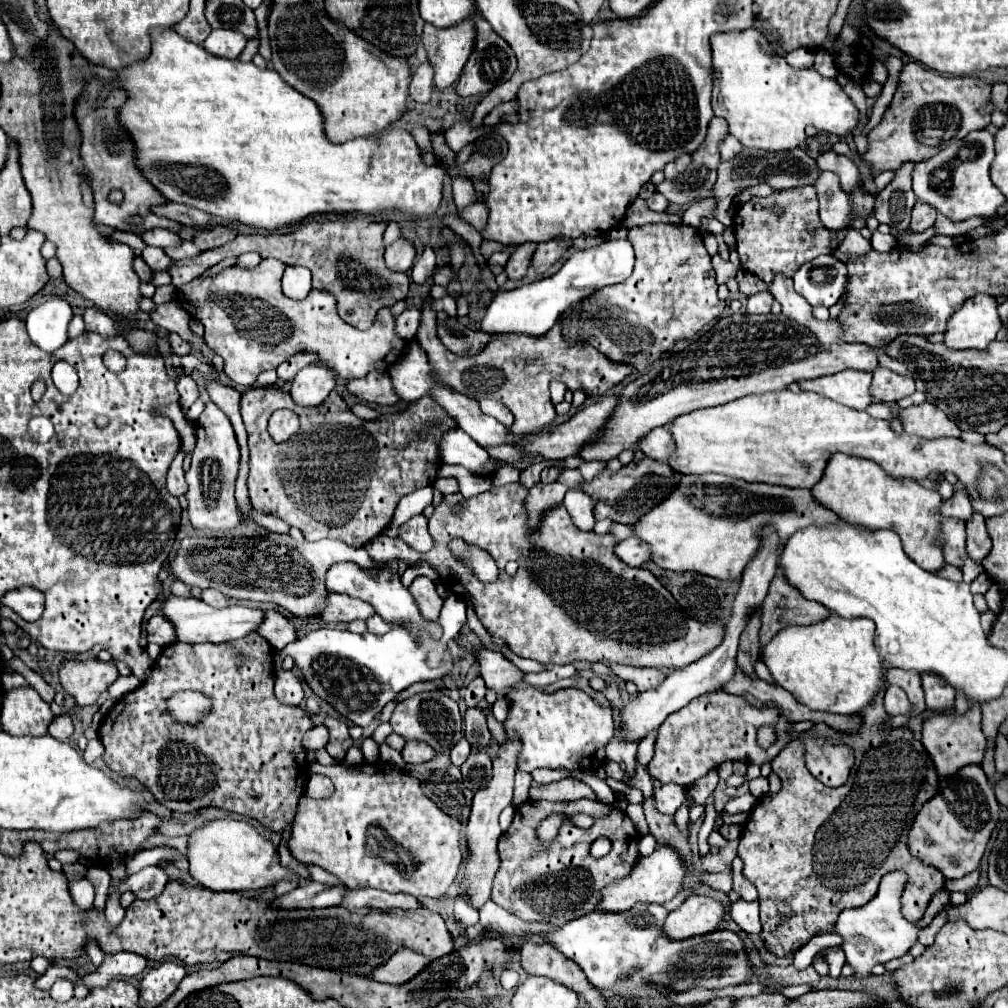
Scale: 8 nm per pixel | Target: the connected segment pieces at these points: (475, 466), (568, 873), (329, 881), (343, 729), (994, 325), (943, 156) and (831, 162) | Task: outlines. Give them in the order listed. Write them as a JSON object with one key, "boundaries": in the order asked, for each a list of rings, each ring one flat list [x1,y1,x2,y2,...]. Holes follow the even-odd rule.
{"boundaries":[[[450,429,440,439,440,459,448,465,462,465,468,471,480,471,488,463,490,455,484,447,476,445,468,433,462,429]],[[590,799,562,803,526,801,516,807,512,825,500,837,498,853,502,863,494,879,492,901,524,921,546,921,552,925,564,925,576,917,594,911,604,885,618,881,618,877,628,877,638,861,638,841,640,835,630,817,606,803],[578,811,590,813,594,817,594,825,590,829,578,829,568,821,568,817],[552,813,564,815,560,831,554,841,540,841,536,829,540,827,542,819,550,817],[598,837,610,839,612,849,606,857,594,859,590,855,590,845]],[[314,865,305,866,308,868,312,880,327,885,344,887,344,884,336,876,332,875,331,873,328,873,326,870]],[[326,717,324,725,330,731,330,741,326,745,326,751,330,753,332,759,342,761,346,757,348,749,354,745,354,741,352,741,352,737,348,733,348,725,344,721,340,721,340,719,334,719,334,717]],[[976,295,968,299,950,319,944,331,948,349,986,349,996,339,1002,321,998,317,996,299,992,295]],[[986,129,970,133,968,137,954,141,940,149,932,159,920,161,912,171,912,189,922,203,932,205,952,221,968,217,992,217,994,211,1004,205,1004,195,998,193,990,181,990,163,994,161,994,135]],[[832,149,830,151,824,151,816,157,816,163,822,171,832,171,840,177,840,183,842,183,842,189,844,191,852,191,856,187,856,181,858,181,858,167,846,157,846,155,838,155,834,153]]]}

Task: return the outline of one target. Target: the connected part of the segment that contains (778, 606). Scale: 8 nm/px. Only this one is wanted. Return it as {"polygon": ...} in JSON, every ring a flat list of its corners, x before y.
{"polygon":[[776,575,762,603,760,643,766,645,780,629,788,625,814,625,828,617,828,609,816,601,808,601,798,589,788,585,784,575]]}

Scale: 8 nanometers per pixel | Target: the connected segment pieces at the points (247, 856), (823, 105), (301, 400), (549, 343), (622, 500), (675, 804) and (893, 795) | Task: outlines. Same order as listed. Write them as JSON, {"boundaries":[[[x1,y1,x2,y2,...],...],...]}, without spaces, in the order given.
{"boundaries":[[[212,819,192,831,188,835,188,851,186,851,188,863,190,863,190,875,210,891,252,891,252,889,264,889,268,885,276,885,282,879,296,879,300,885,306,883,302,877,298,877,294,871,284,869,280,865,278,853,272,847,268,839,258,835,258,831,236,819]],[[756,27,732,33,716,33,710,37,712,47,712,109,716,117,728,121,728,131,744,145,766,151,788,151,800,147,806,141,806,127,834,133,844,137,858,123,858,109,852,99,846,97,844,89,834,81,822,77,814,69,794,69,780,57,768,43,762,31]],[[308,365,292,381,290,395,298,405,316,407,336,387,336,377,326,365]],[[428,297,422,305,422,319,416,331,416,341,430,357,430,363,434,367,434,379,444,385,450,385,458,393,468,395,472,399,486,399,490,395,498,395,498,401,502,401,514,413,514,425,510,427,510,431,516,435,526,437,532,435,532,431,544,431,554,421,556,411,548,397,550,381,558,379,566,383,570,391,582,389,588,397,600,397,632,373,630,365,610,361,606,355,592,349,590,345,568,345,562,337,562,321,554,325,548,337,534,339,520,335,494,335,490,345,476,357,454,355,436,337,436,313,432,313,430,305,432,297]],[[640,459,638,463,630,463,626,467,622,467,620,471,600,471,590,483,586,483,580,475,578,469,566,469,560,475,560,483,568,485,568,489,574,489,580,485,580,491,584,491,586,495,590,495,594,499,594,517,600,519,612,519,616,523,636,523,646,511,650,511,652,507,656,507,662,499,668,497,668,493,672,493,676,489,676,483,680,483,680,473,672,471,672,467,668,463,660,463,660,461,652,461,652,459]],[[666,783,660,789,654,789,654,803,660,813,670,813,674,815,678,807,684,803,686,789,680,789,680,785]],[[884,689,872,699,868,707,860,713,862,725,858,731,840,733,826,723,818,723,810,733,832,741,844,741,852,745,856,763,850,771,848,781,842,787,826,787,816,783,804,765,802,741,792,741,774,761,772,771,782,779,782,789,778,793,764,795,750,813,748,823,742,829,738,855,744,861,744,877,758,889,760,919,762,919,762,943,776,957,786,957,788,953,804,947,814,935,830,933,836,925,838,913,848,907,866,905,876,895,880,877,888,869,904,869,908,873,908,885,902,895,902,915,906,921,920,921,934,893,944,887,944,877,938,869,916,861,908,853,906,833,912,825,912,817,920,811,924,801,932,799,938,789,938,777,930,755,924,745,914,739,910,729,888,729,884,723,890,715,884,709]]]}

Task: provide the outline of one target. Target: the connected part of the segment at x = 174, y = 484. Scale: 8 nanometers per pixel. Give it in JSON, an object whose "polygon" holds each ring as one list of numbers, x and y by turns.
{"polygon":[[180,449,178,455,174,457,170,469,168,469,168,483,166,483,168,491,174,497,180,497,180,495,184,495,188,491,188,483,184,479,184,471,182,471,182,461,184,461,184,451]]}

